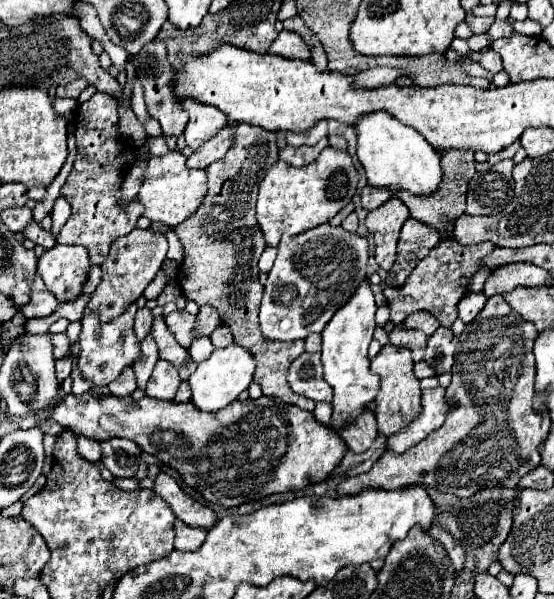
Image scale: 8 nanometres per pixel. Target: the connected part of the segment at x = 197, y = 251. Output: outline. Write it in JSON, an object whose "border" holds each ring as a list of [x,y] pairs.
{"border":[[[230,122],[236,136],[232,136],[232,148],[226,152],[222,160],[216,160],[206,168],[208,176],[208,192],[196,210],[184,224],[174,228],[178,240],[184,248],[184,260],[180,264],[178,284],[188,300],[194,300],[200,308],[212,306],[218,310],[222,324],[228,324],[232,330],[234,342],[248,352],[252,352],[256,360],[254,382],[262,386],[266,396],[276,396],[286,404],[296,404],[304,410],[314,410],[316,402],[296,396],[292,388],[288,388],[288,366],[304,352],[304,340],[294,342],[266,342],[260,336],[258,328],[258,308],[262,302],[262,284],[258,282],[258,260],[266,248],[266,240],[256,222],[256,194],[264,172],[278,162],[278,146],[276,132],[268,132],[264,128]]]}

